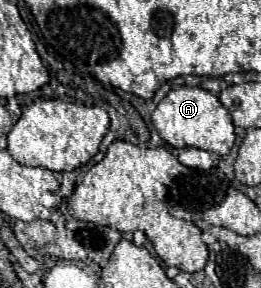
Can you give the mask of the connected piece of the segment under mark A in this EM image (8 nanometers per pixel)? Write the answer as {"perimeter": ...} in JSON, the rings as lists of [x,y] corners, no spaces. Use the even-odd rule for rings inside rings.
{"perimeter":[[[181,86],[173,88],[151,112],[153,126],[157,128],[159,136],[169,142],[173,148],[187,148],[195,146],[213,154],[227,154],[235,144],[235,126],[231,122],[229,112],[219,102],[219,98],[199,86]]]}

